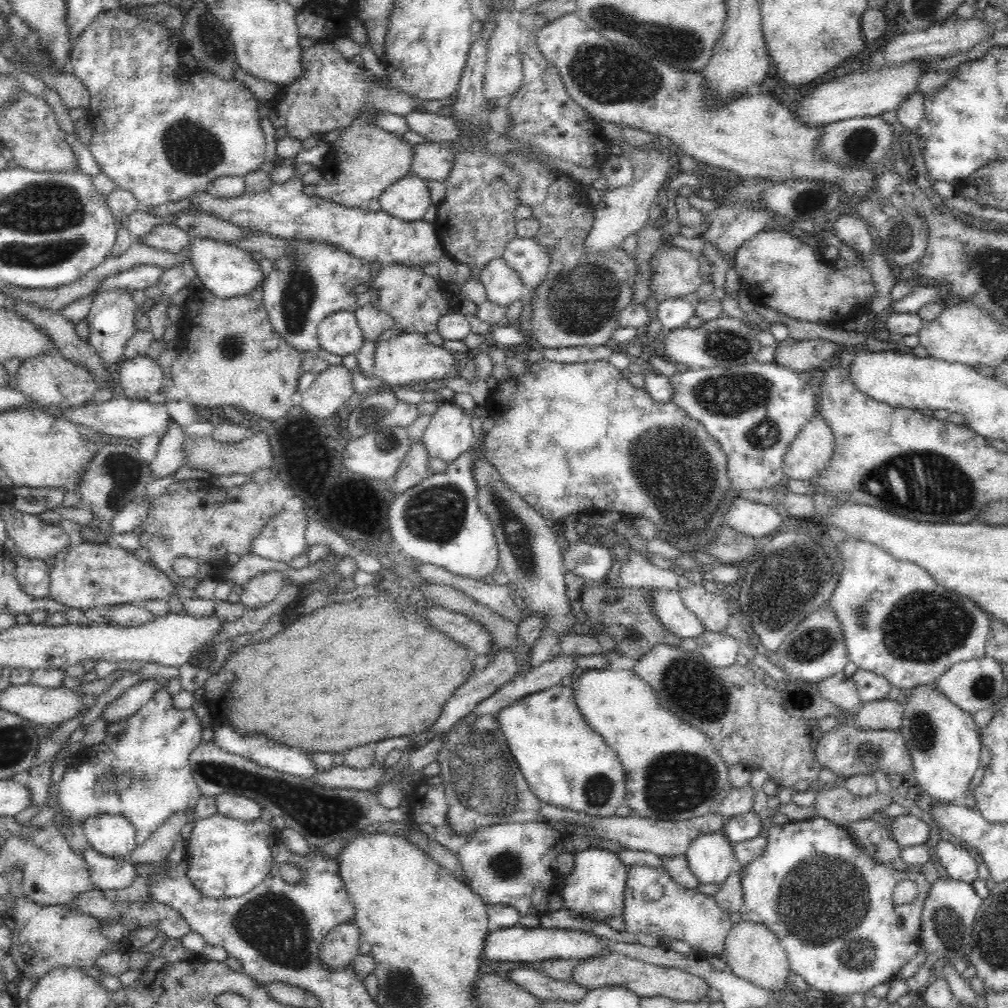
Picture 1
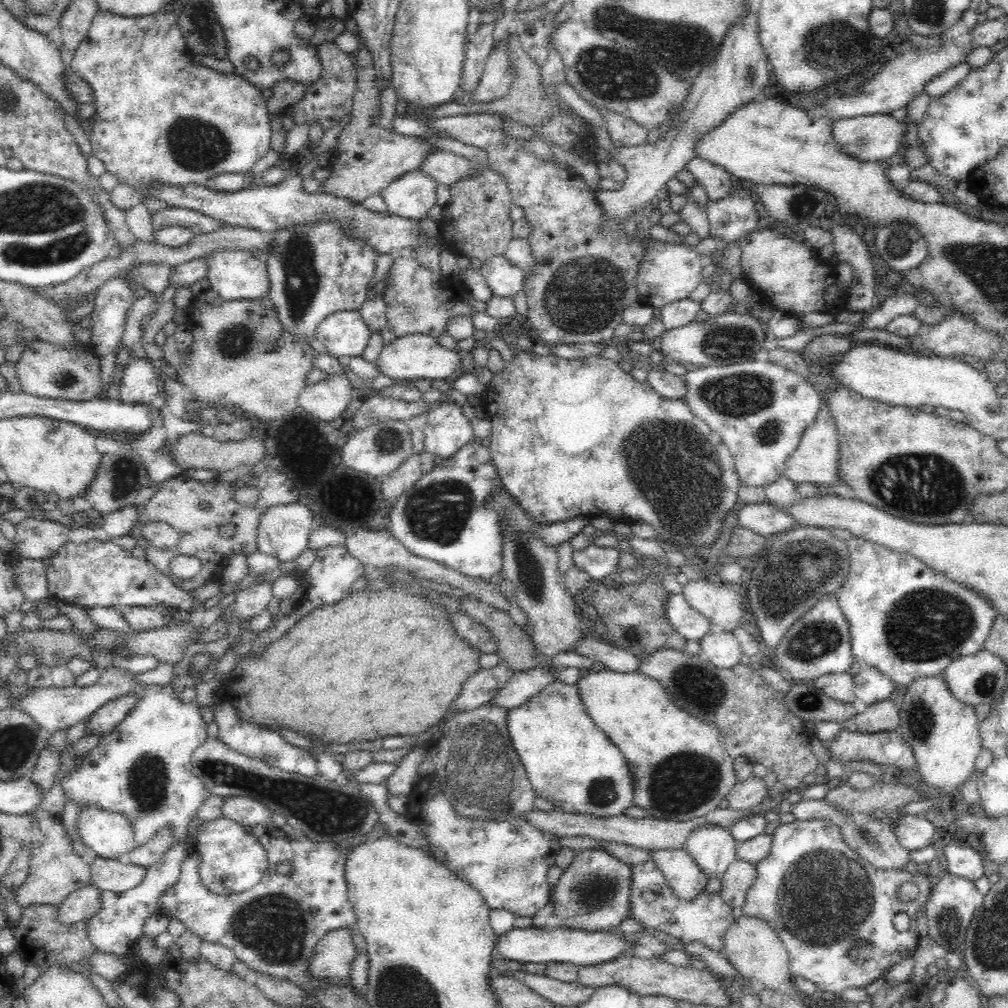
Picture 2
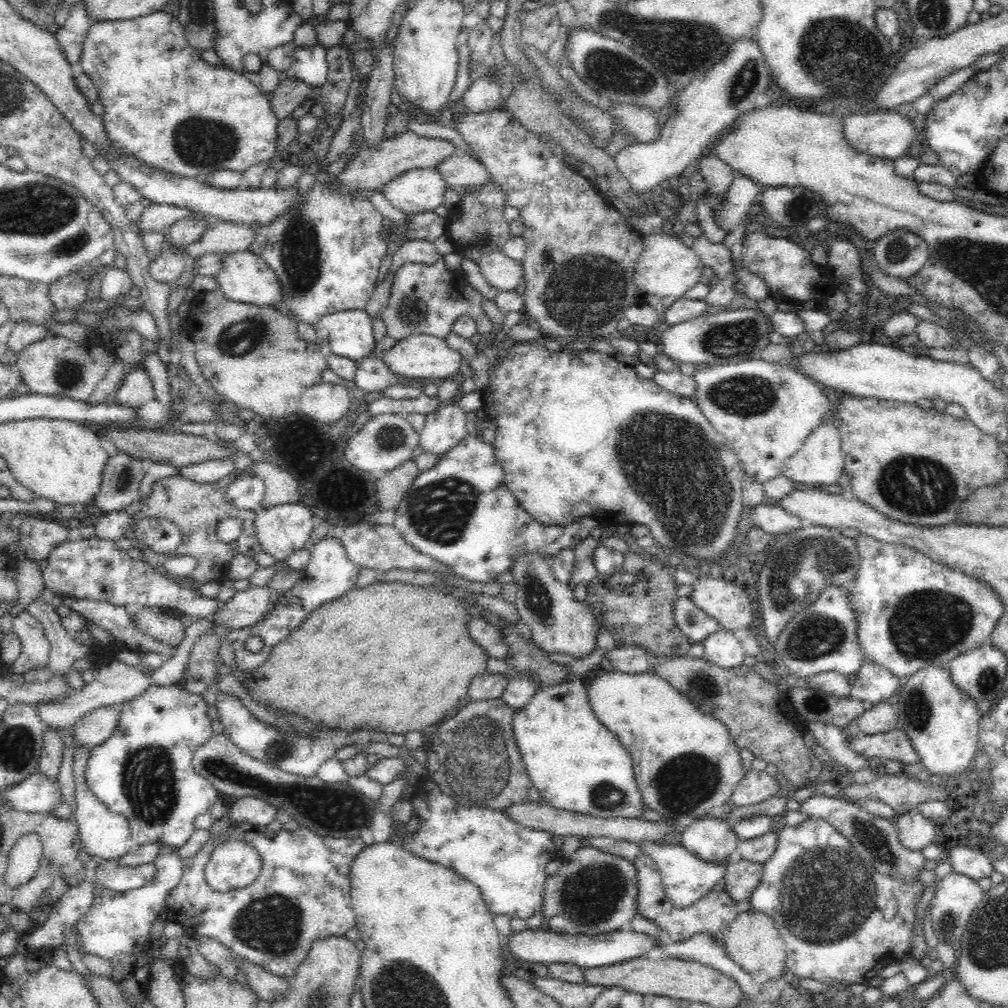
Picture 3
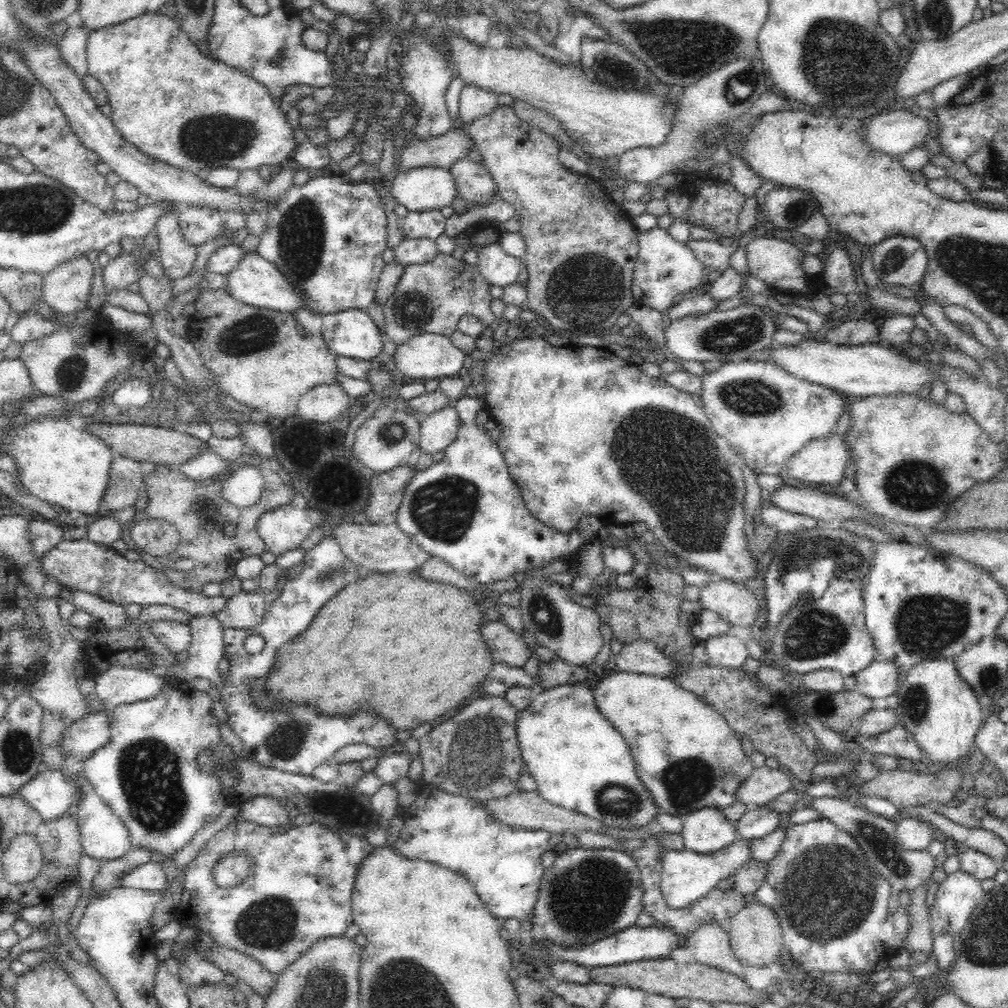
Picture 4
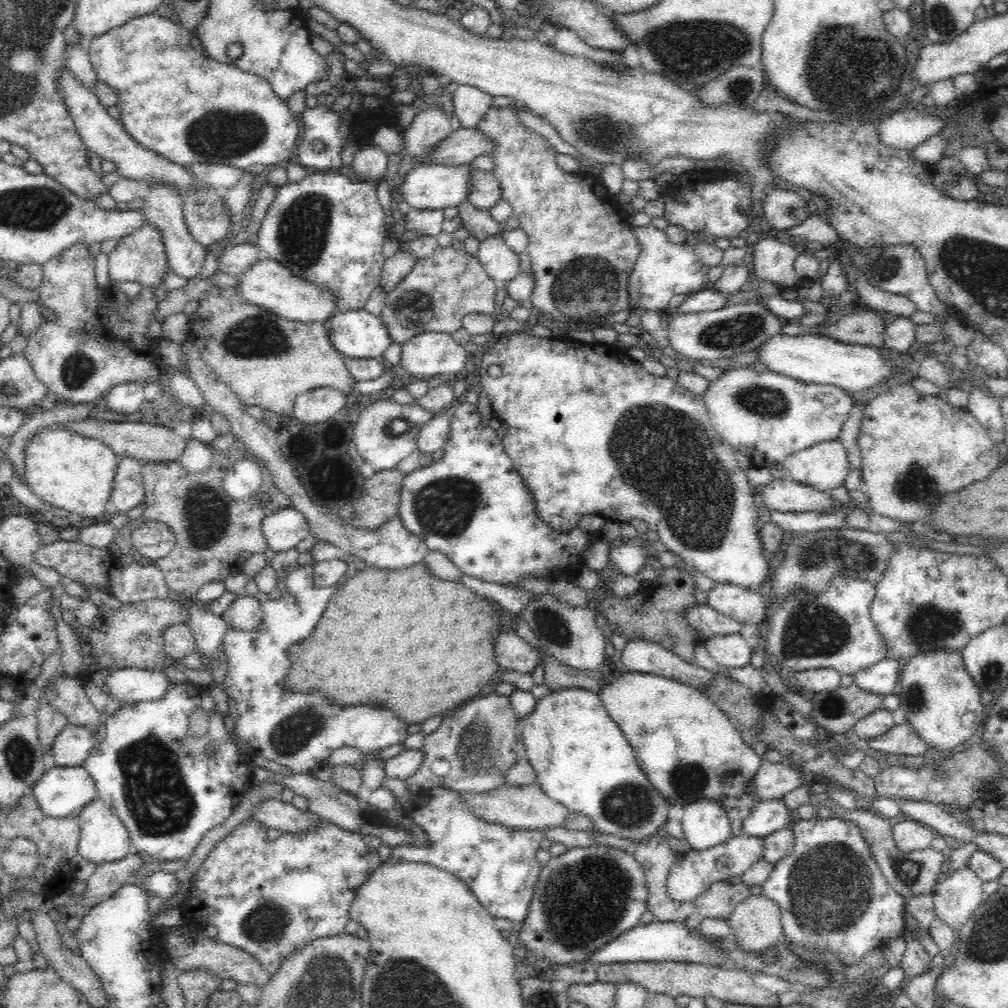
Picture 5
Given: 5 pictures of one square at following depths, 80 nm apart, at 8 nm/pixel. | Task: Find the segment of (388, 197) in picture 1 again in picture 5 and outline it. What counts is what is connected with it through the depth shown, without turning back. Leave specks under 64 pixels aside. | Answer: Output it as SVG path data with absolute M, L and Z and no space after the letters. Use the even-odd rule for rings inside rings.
M414 164L400 180L398 191L402 193L402 200L410 208L416 209L444 209L448 206L458 206L462 200L468 198L470 181L468 181L468 165L446 166L441 164Z

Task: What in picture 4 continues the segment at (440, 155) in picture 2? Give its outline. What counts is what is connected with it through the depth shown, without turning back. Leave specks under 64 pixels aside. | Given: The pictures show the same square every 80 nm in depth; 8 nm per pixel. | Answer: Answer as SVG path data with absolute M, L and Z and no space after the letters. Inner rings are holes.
M464 156L458 158L448 171L454 177L456 192L470 204L484 204L496 191L494 179L482 162L475 162Z

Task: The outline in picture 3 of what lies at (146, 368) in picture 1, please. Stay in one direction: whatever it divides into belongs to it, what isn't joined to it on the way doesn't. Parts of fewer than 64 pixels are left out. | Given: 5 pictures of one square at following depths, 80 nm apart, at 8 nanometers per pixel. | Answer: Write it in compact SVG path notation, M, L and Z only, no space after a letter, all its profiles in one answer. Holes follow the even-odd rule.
M140 362L134 366L127 368L123 379L113 393L118 403L132 408L140 408L149 400L154 400L154 387L152 379Z

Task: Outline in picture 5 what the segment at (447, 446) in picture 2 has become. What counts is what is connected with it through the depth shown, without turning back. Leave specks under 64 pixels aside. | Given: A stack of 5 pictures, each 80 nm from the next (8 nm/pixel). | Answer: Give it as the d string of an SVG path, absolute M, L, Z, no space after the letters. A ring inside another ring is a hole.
M444 409L434 413L430 422L426 422L420 431L417 450L431 456L438 456L448 442L452 410Z

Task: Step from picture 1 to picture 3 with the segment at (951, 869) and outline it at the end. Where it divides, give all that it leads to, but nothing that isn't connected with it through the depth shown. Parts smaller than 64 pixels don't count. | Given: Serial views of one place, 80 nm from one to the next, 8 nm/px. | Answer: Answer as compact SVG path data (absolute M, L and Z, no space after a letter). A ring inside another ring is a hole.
M954 846L950 850L948 861L951 864L952 871L977 881L981 878L988 878L992 874L993 862L988 859L983 851L974 850L974 847Z

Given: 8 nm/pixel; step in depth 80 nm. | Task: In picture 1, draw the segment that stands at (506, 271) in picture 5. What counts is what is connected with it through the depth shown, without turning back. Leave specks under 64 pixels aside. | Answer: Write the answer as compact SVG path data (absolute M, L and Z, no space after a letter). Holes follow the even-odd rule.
M496 258L484 265L479 279L490 303L509 307L521 298L522 281L518 273L503 258Z

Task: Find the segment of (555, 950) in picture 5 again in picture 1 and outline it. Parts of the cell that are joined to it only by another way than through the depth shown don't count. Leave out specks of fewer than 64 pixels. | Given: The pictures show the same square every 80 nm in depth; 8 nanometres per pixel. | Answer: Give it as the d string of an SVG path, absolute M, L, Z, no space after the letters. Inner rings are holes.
M590 846L583 848L583 850L577 850L573 870L562 877L564 908L598 923L603 922L606 918L620 916L624 910L622 900L624 900L626 878L626 864L618 856L618 853Z

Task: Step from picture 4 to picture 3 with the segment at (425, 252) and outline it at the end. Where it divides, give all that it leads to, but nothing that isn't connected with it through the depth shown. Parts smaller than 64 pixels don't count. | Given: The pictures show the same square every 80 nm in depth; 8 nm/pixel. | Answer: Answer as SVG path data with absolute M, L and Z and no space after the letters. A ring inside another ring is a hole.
M404 240L402 244L398 245L398 251L394 254L384 279L395 274L404 262L429 265L438 262L440 258L441 255L436 251L433 242L428 240Z

